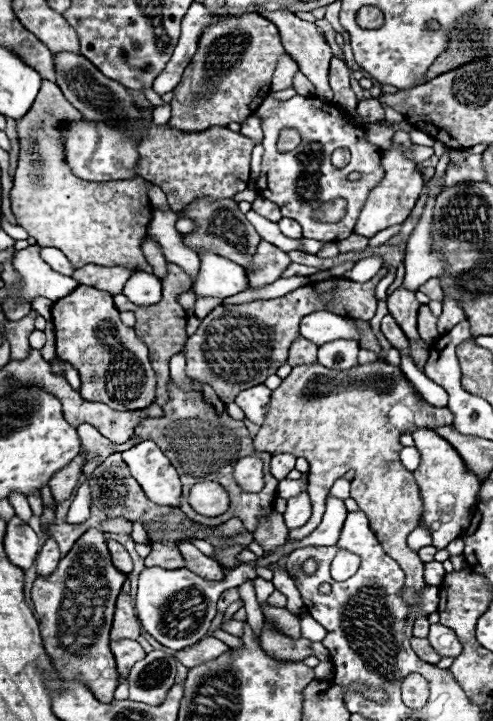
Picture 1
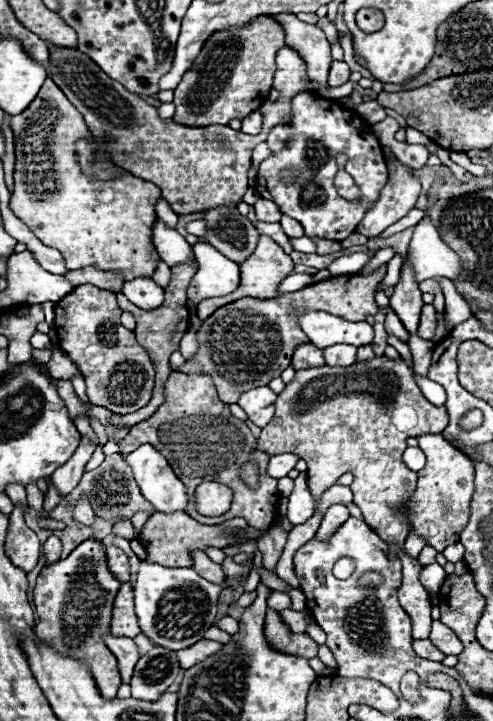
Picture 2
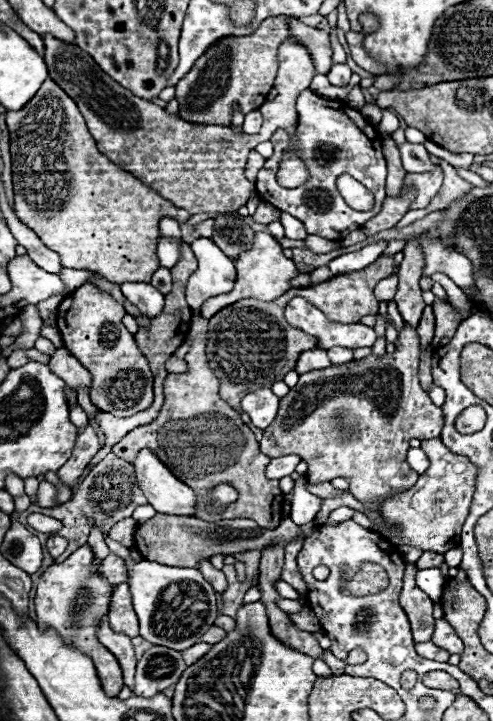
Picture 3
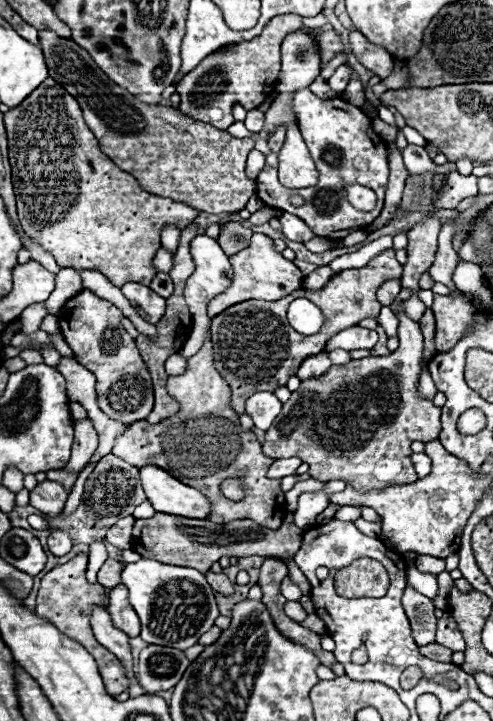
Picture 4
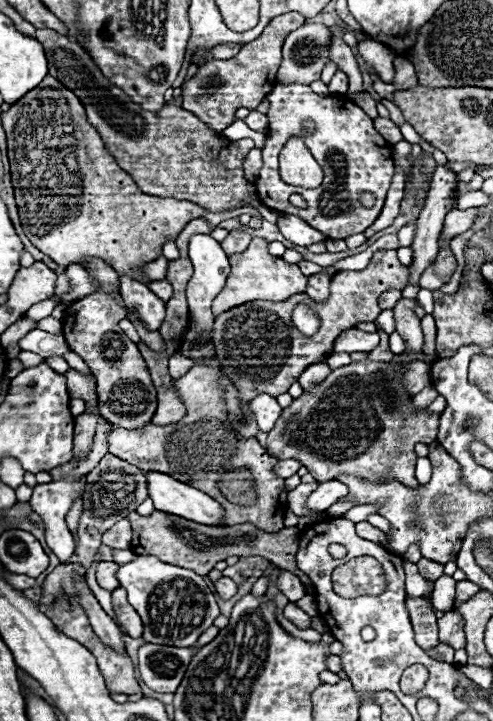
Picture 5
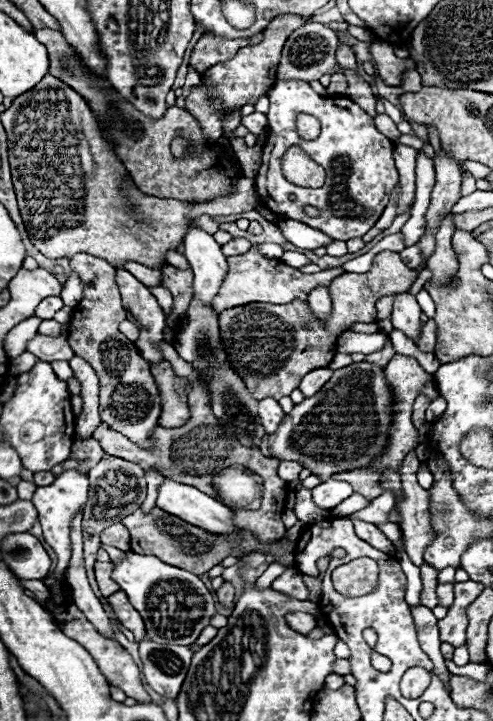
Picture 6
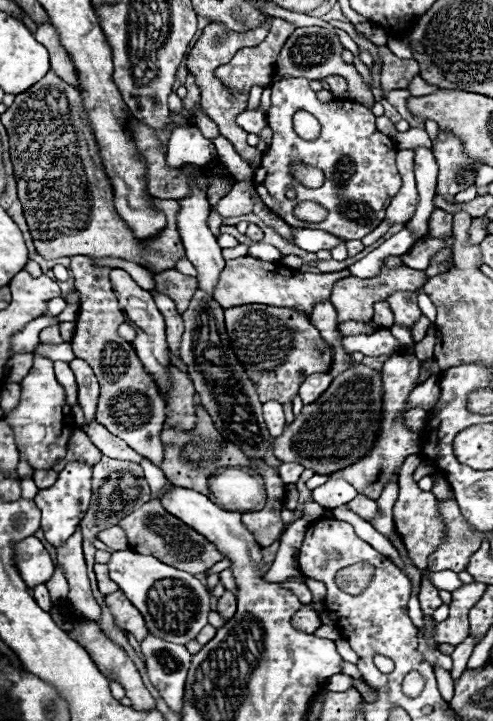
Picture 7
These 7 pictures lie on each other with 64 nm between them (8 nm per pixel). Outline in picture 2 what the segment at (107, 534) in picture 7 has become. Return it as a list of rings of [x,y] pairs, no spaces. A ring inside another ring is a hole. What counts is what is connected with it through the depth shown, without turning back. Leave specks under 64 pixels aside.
[[[124,520],[124,522],[116,522],[112,526],[112,534],[120,536],[120,538],[126,538],[126,540],[134,540],[134,524],[132,520]]]

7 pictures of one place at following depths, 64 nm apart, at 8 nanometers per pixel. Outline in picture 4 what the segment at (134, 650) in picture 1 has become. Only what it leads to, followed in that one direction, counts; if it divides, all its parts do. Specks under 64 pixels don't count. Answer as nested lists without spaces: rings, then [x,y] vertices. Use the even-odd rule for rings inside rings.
[[[94,608],[90,622],[92,622],[92,630],[94,630],[96,640],[102,646],[106,646],[112,654],[116,654],[122,660],[122,664],[126,666],[126,672],[130,678],[130,698],[144,694],[136,678],[134,678],[134,672],[132,672],[132,654],[130,654],[130,646],[128,646],[128,636],[122,630],[114,628],[110,614],[104,608]]]

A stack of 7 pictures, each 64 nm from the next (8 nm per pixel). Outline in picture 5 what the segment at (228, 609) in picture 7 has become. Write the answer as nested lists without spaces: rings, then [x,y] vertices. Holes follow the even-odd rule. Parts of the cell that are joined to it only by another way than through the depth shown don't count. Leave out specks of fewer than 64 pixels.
[[[220,578],[218,582],[214,582],[214,588],[216,588],[216,594],[222,598],[222,600],[230,600],[234,594],[236,594],[236,584],[230,580],[230,578]]]

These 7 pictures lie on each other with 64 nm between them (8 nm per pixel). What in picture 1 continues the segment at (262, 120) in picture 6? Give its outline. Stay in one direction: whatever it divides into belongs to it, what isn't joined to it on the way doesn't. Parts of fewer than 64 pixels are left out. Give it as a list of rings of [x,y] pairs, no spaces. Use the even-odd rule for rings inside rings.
[[[252,114],[248,116],[244,122],[242,122],[242,130],[240,130],[244,136],[256,140],[256,144],[262,142],[262,126],[260,126],[260,120],[258,120],[258,114]]]

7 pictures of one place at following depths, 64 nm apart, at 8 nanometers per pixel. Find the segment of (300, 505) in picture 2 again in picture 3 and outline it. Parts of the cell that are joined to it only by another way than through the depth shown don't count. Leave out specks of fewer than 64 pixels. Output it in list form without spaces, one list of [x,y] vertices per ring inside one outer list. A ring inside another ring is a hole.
[[[304,478],[296,480],[296,484],[294,484],[294,498],[292,498],[292,512],[290,512],[290,518],[292,518],[298,526],[310,524],[310,522],[316,518],[320,506],[322,506],[322,498],[314,496],[314,494],[310,494],[310,492],[306,490]]]

